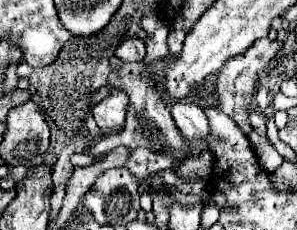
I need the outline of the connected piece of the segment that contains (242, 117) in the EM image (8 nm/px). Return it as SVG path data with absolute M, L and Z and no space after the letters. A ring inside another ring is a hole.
M258 39L252 47L248 47L248 51L228 59L228 63L224 63L222 71L216 77L216 93L214 93L214 107L222 113L226 113L230 119L234 119L244 133L248 133L250 129L250 121L248 121L248 113L250 113L250 105L254 101L256 95L256 79L258 75L272 63L274 57L278 57L280 53L280 45L276 41L270 39Z

